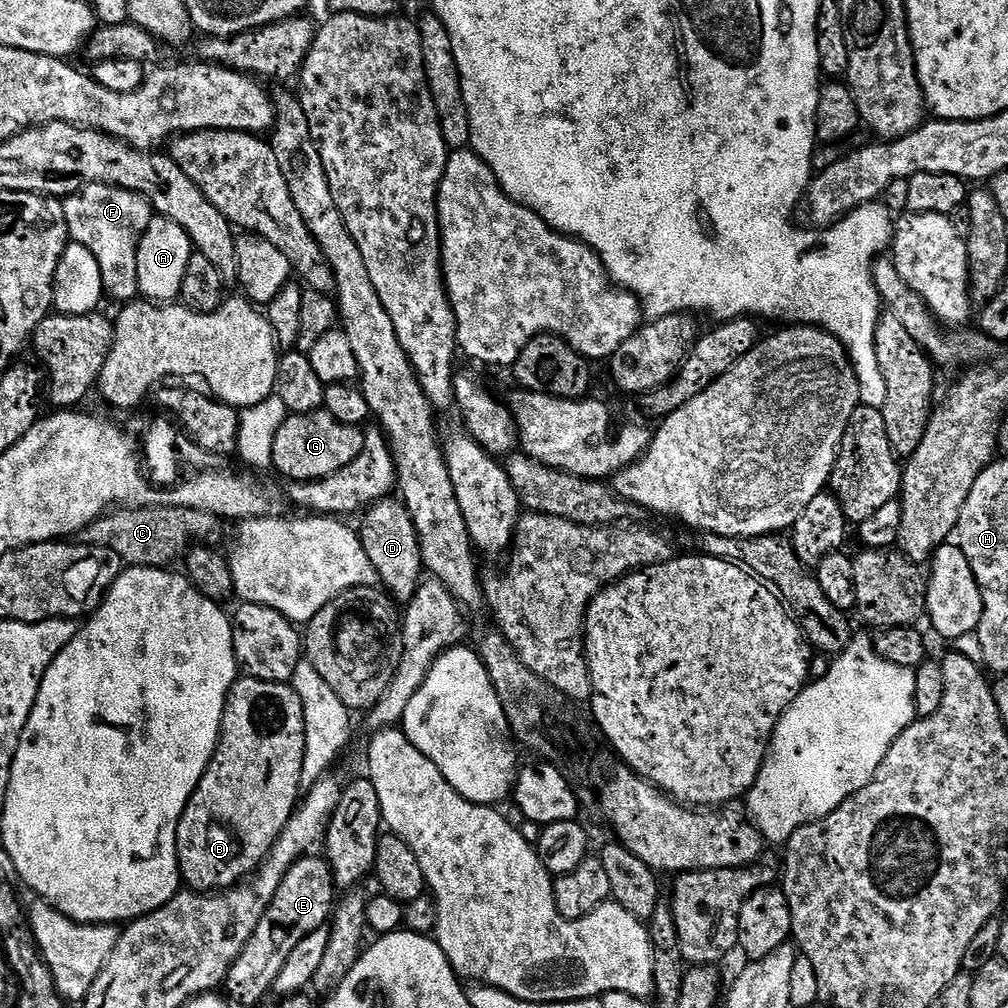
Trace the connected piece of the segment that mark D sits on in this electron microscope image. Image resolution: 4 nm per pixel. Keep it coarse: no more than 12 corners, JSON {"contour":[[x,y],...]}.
{"contour":[[385,498],[358,535],[383,591],[412,600],[426,569],[407,506]]}

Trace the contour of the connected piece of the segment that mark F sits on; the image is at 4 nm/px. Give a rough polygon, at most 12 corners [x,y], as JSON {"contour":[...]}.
{"contour":[[87,184],[63,201],[68,235],[94,254],[103,295],[140,296],[142,194]]}

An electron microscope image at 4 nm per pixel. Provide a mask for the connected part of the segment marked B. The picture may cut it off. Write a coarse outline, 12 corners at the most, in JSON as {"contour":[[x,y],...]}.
{"contour":[[241,675],[178,822],[180,878],[232,888],[301,799],[291,683]]}

